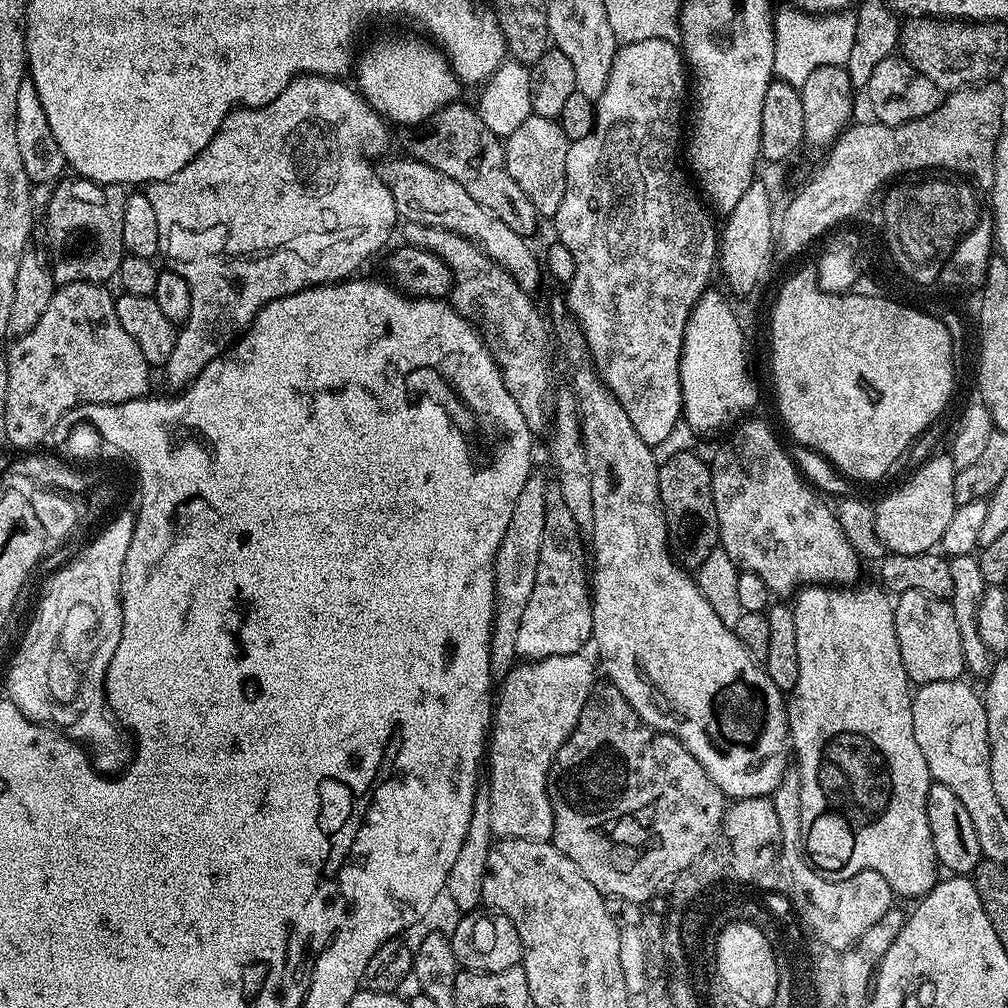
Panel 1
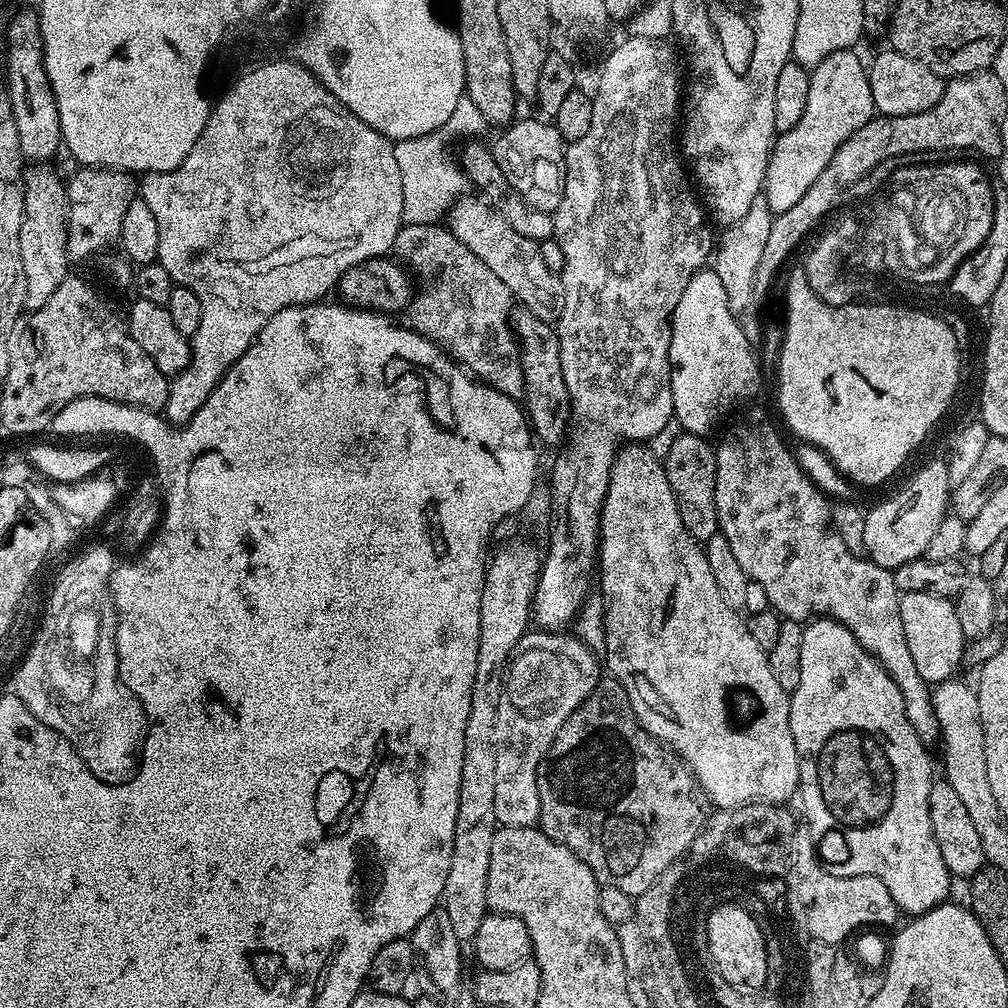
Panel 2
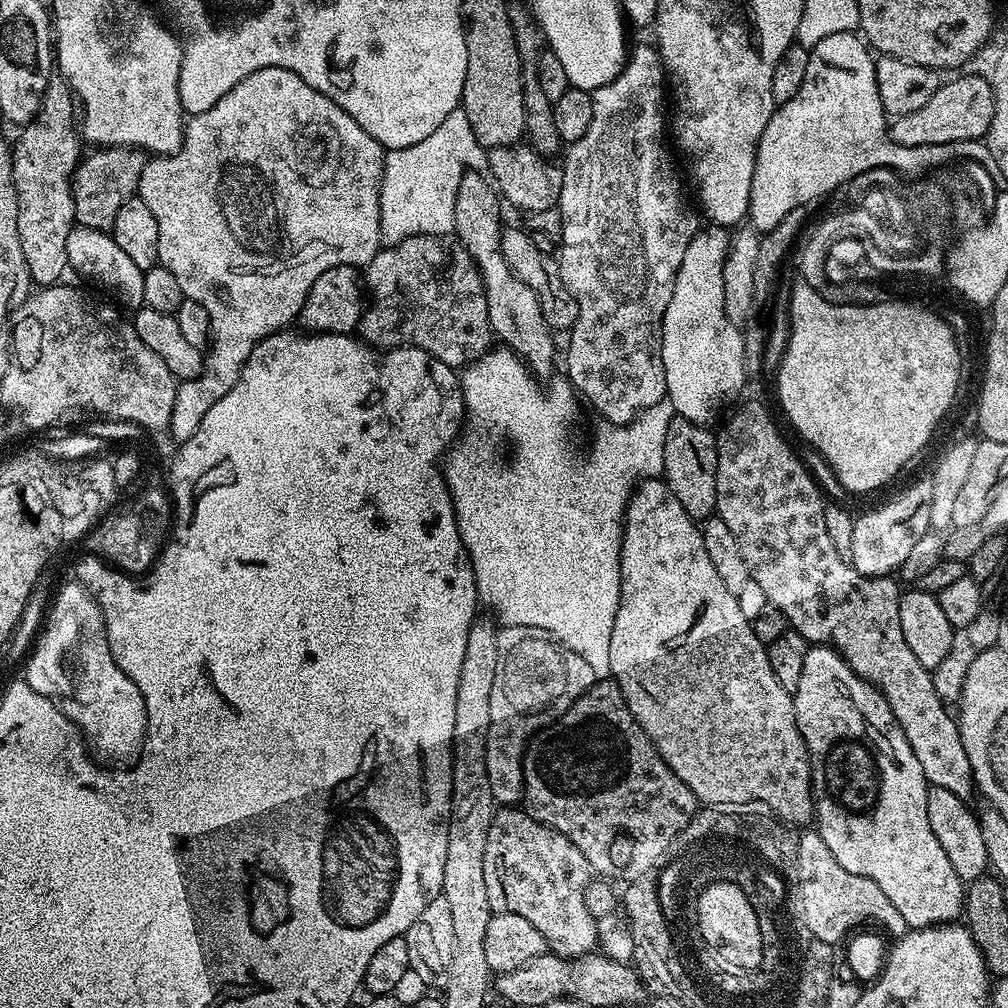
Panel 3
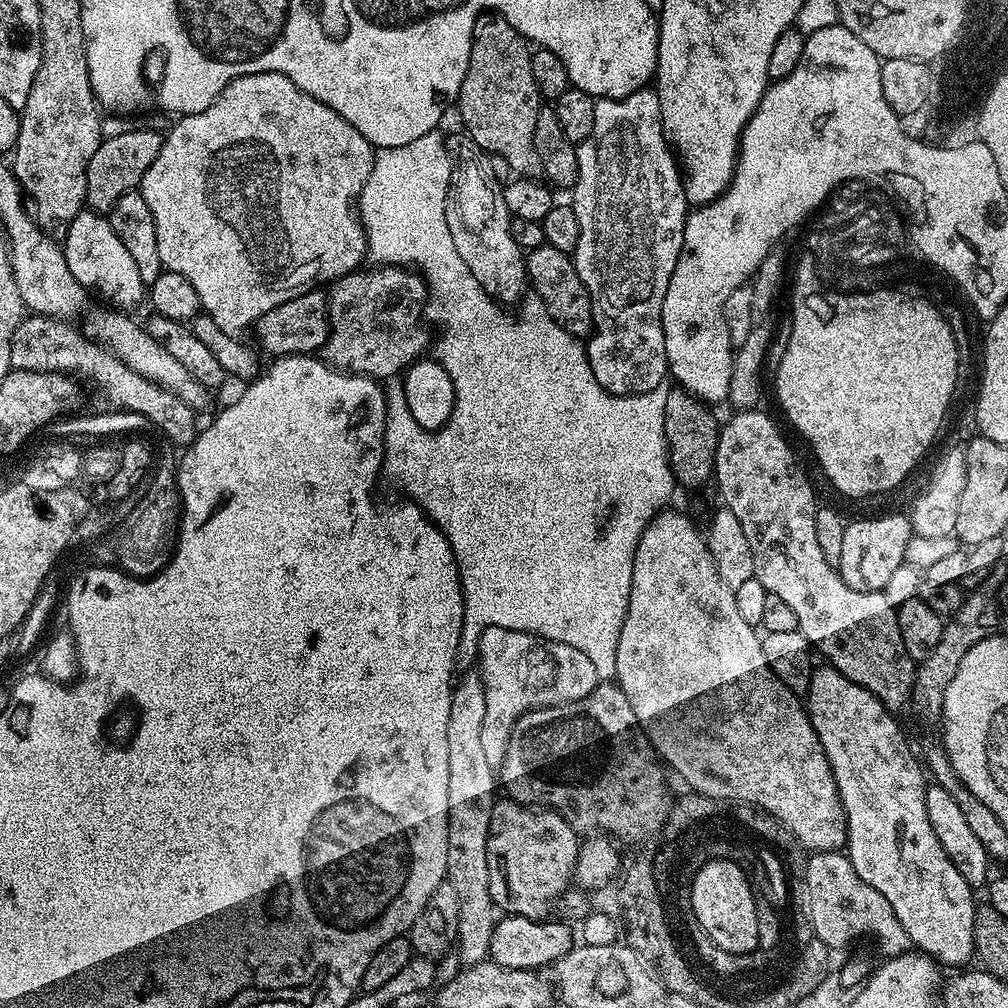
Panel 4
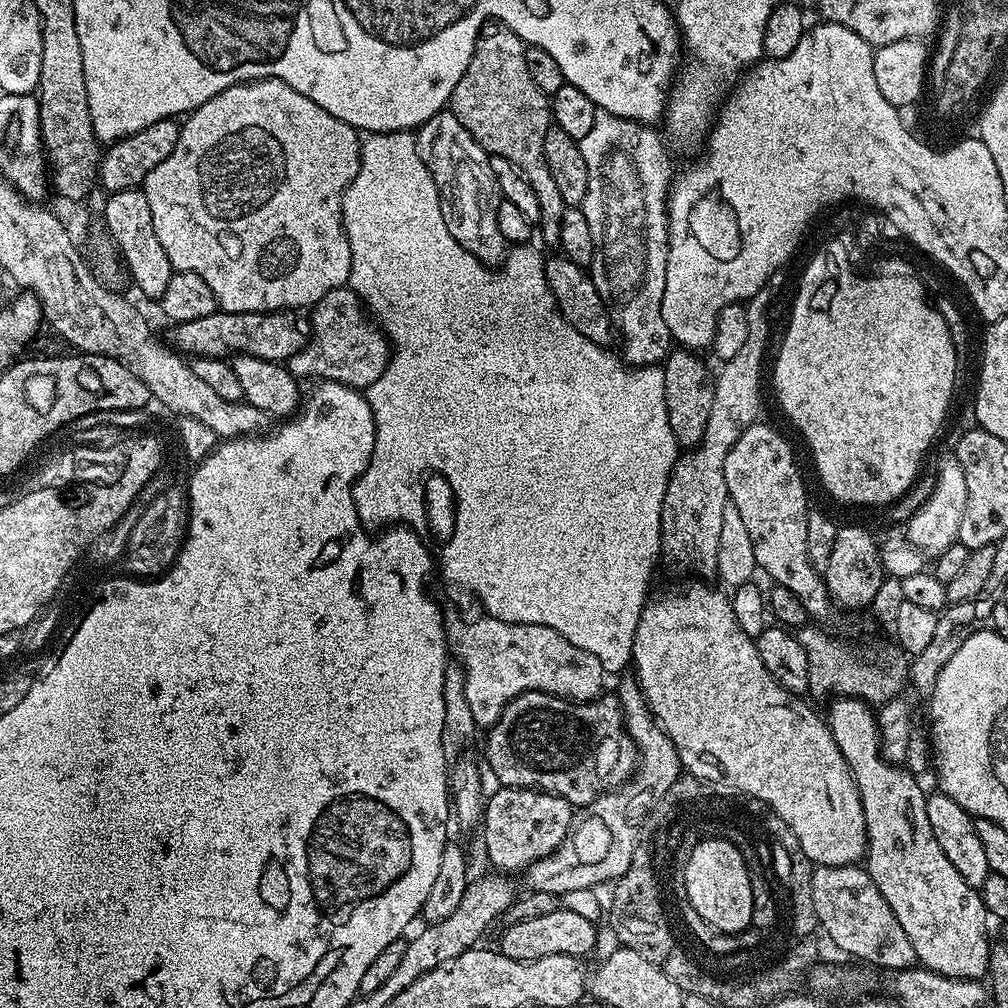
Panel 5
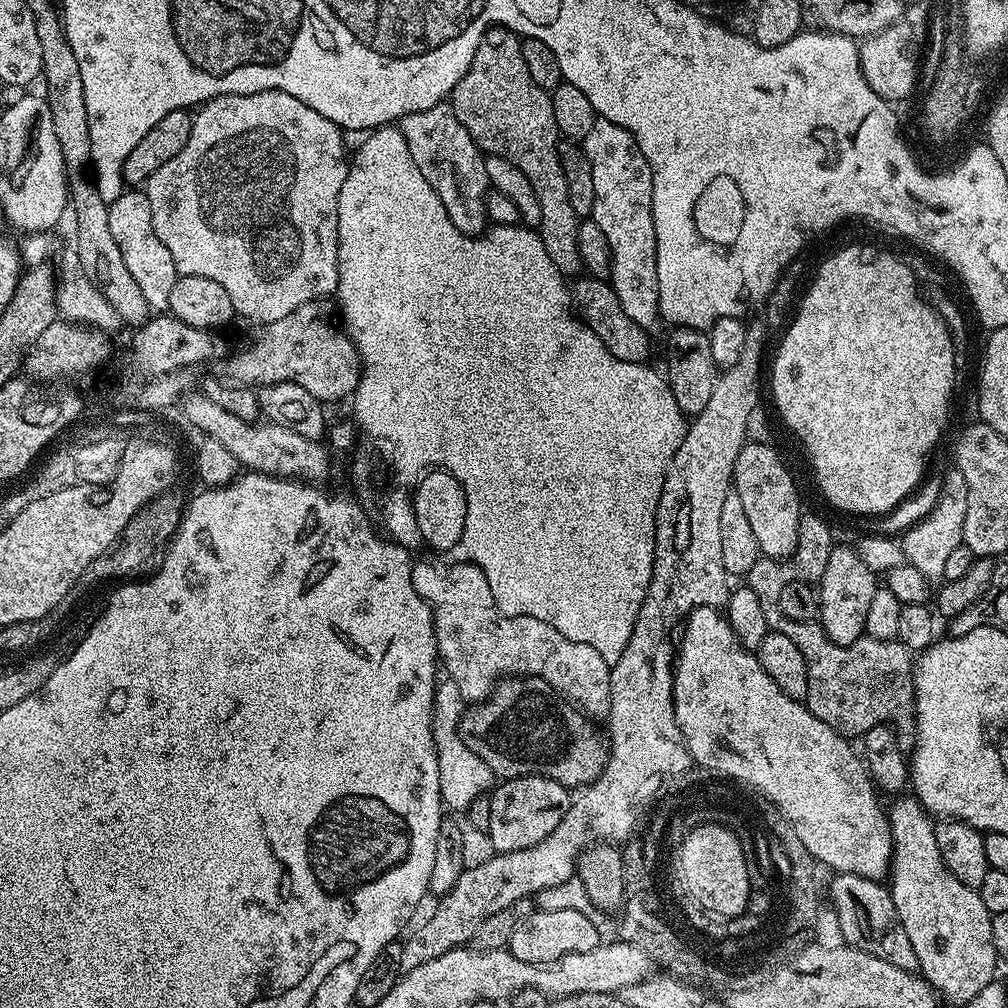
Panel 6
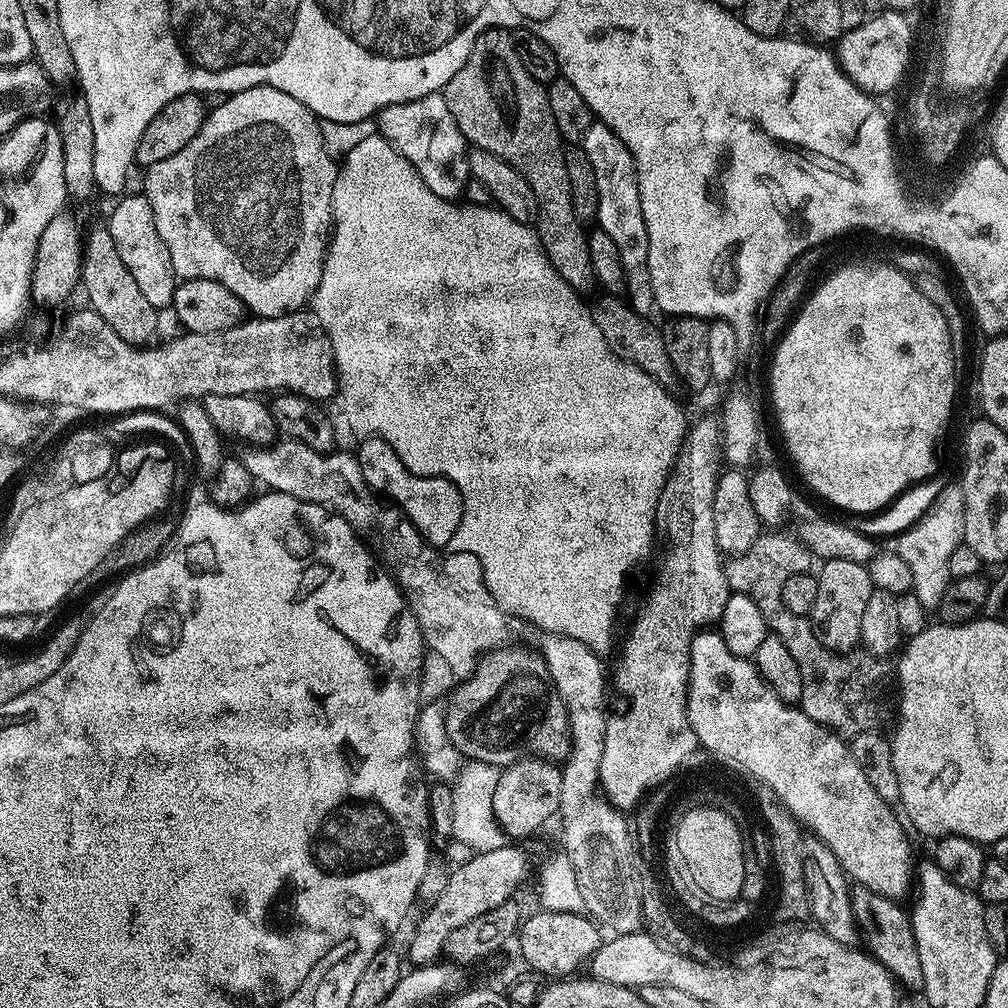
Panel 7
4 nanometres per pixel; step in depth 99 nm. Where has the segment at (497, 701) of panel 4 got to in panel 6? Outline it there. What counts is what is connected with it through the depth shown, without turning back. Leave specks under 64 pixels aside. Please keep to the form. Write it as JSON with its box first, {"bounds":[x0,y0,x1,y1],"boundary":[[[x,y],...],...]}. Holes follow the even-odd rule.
{"bounds":[412,562,612,717],"boundary":[[[432,562],[426,564],[413,563],[412,581],[414,590],[432,609],[434,634],[436,635],[436,650],[439,663],[446,671],[447,679],[456,683],[456,688],[462,690],[462,698],[469,705],[475,706],[482,700],[487,700],[494,685],[519,674],[525,676],[541,676],[557,693],[563,694],[577,709],[583,710],[589,717],[607,717],[610,710],[610,674],[612,669],[602,662],[602,654],[585,646],[583,642],[570,642],[566,634],[558,634],[554,626],[529,616],[502,616],[492,603],[490,584],[484,583],[484,577],[476,568],[463,567],[455,571],[455,577],[439,575]]]}

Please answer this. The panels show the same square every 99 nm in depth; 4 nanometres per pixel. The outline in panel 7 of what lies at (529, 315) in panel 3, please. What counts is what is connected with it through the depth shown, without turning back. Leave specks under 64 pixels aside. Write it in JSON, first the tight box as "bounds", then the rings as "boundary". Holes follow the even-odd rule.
{"bounds":[378,92,470,201],"boundary":[[[440,92],[386,106],[378,113],[378,132],[410,166],[414,166],[414,170],[418,170],[422,182],[426,182],[438,198],[459,201],[463,197],[470,177],[466,141]]]}

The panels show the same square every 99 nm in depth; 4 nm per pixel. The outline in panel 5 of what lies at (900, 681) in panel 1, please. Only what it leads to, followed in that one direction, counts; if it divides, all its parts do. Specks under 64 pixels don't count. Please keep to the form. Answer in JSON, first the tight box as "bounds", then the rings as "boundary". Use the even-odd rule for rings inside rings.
{"bounds":[826,698,990,981],"boundary":[[[836,698],[831,704],[826,723],[860,791],[868,831],[866,870],[874,886],[890,902],[923,967],[950,978],[983,981],[990,972],[990,939],[984,929],[990,917],[979,891],[962,882],[962,874],[954,870],[934,839],[926,814],[928,796],[920,789],[921,781],[907,767],[885,760],[880,752],[876,712],[869,705],[851,698]]]}

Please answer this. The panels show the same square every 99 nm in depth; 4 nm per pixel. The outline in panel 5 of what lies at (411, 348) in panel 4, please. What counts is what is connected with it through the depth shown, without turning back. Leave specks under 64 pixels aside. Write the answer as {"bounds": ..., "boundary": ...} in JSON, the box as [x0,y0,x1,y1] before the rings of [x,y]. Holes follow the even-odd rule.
{"bounds":[286,288,390,390],"boundary":[[[351,288],[330,290],[330,294],[323,296],[311,309],[310,315],[312,332],[310,328],[304,347],[286,362],[293,376],[301,381],[312,379],[312,382],[344,384],[348,388],[366,390],[383,374],[388,365],[390,341],[375,323],[370,322]]]}

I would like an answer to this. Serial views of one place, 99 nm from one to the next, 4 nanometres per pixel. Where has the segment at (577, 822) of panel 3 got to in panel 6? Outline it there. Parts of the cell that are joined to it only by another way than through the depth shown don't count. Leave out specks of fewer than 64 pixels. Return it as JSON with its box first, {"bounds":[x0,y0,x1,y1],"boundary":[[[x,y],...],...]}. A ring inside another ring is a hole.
{"bounds":[460,674,609,790],"boundary":[[[519,674],[499,681],[499,683],[493,687],[487,700],[482,700],[479,704],[469,707],[467,711],[465,711],[464,717],[460,719],[460,733],[462,734],[462,742],[466,742],[466,746],[470,746],[470,750],[474,750],[474,754],[478,754],[478,758],[482,758],[482,762],[486,762],[486,766],[490,766],[493,777],[513,780],[516,776],[545,776],[554,782],[558,782],[566,789],[580,790],[595,782],[602,774],[604,767],[608,765],[609,745],[606,743],[605,737],[601,735],[601,733],[600,736],[596,733],[595,726],[588,723],[592,723],[590,722],[589,717],[585,715],[583,711],[570,706],[567,699],[557,695],[553,688],[548,685],[541,676],[525,676]]]}

